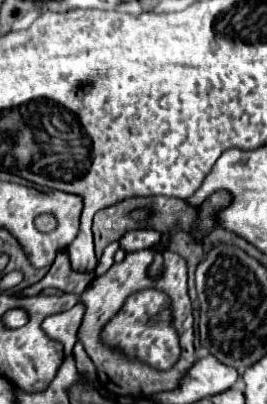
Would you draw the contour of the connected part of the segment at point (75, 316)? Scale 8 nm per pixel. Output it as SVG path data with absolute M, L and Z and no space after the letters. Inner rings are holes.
M78 303L70 310L49 316L42 322L42 329L48 337L64 343L64 359L72 353L72 347L78 341L78 329L85 311L84 304Z

